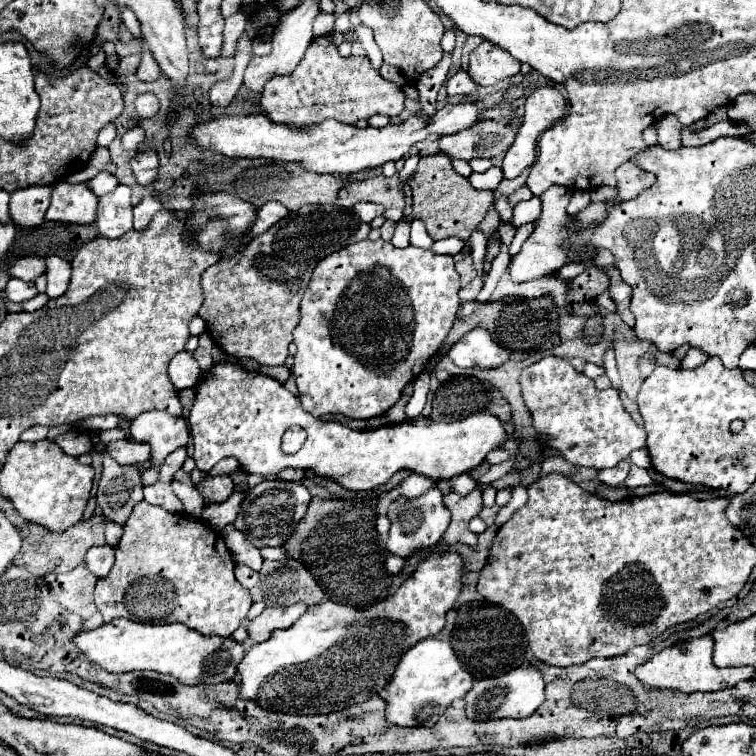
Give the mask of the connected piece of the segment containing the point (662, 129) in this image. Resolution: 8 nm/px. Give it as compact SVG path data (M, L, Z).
M665 115L661 119L661 123L657 125L657 143L663 149L677 149L677 147L681 147L679 129L681 129L681 123L677 121L677 117Z

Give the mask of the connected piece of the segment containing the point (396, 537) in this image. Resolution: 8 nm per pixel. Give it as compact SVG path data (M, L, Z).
M437 487L429 489L425 495L421 497L415 497L415 499L407 499L407 497L397 497L391 505L389 505L389 511L387 511L387 517L391 521L391 529L389 529L389 539L387 539L387 549L393 553L393 555L399 555L399 557L407 557L411 555L413 551L417 551L419 547L429 547L429 545L435 545L447 525L449 525L449 519L451 519L451 513L449 509L445 507L443 503L443 495Z

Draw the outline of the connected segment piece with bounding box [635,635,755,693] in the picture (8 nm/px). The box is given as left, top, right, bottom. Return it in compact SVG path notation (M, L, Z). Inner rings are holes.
M703 635L685 643L677 643L671 647L661 649L655 653L647 663L639 665L635 675L639 681L647 687L657 687L657 689L679 689L685 693L693 691L717 691L717 689L727 689L737 685L739 681L753 679L755 669L753 667L729 667L729 669L719 669L713 665L713 647L715 641L711 635Z

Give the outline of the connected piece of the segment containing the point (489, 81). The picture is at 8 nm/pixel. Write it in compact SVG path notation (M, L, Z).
M484 40L469 56L468 73L479 85L495 85L497 81L517 75L519 67L521 63L513 59L505 49Z

